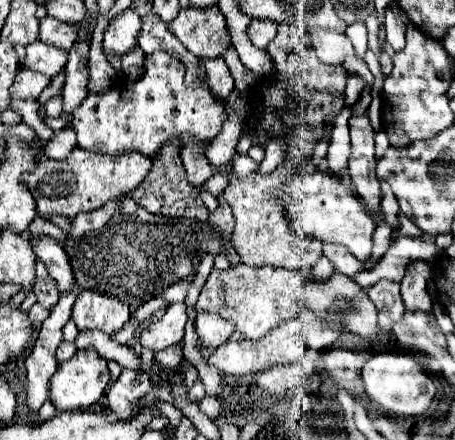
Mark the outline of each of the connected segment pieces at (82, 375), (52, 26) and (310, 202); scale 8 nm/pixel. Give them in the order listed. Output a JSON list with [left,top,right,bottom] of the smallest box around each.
[[49,348,111,412],[39,16,77,50],[285,170,377,260]]

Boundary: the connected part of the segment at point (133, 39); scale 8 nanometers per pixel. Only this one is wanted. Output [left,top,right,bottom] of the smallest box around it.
[103,6,143,54]

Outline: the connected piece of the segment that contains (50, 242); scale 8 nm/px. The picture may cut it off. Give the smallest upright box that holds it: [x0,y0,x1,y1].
[31,238,77,294]

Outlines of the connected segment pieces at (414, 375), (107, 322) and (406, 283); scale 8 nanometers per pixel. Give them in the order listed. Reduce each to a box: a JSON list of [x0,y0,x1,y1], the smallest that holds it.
[[361,346,437,416],[71,290,129,334],[401,260,432,311]]

